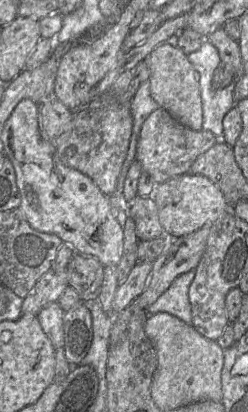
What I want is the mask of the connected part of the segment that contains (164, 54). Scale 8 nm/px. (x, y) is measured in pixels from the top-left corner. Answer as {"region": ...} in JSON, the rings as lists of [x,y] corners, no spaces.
{"region":[[[164,43],[155,48],[143,61],[150,69],[150,93],[160,108],[167,110],[186,127],[202,130],[203,112],[198,74],[188,57],[177,46]]]}

